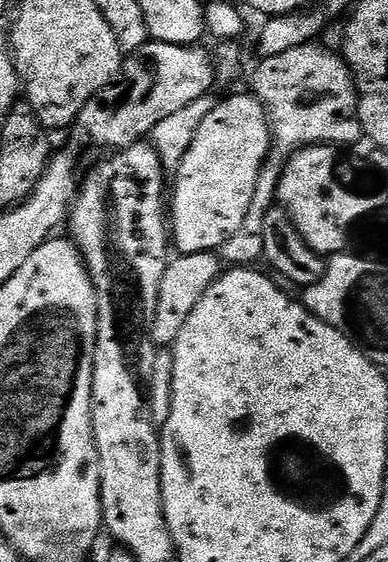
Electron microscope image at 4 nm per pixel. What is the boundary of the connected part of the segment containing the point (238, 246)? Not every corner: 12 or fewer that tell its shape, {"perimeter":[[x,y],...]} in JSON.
{"perimeter":[[312,41],[262,58],[252,94],[273,150],[229,265],[264,256],[263,219],[288,155],[362,140],[344,58]]}

